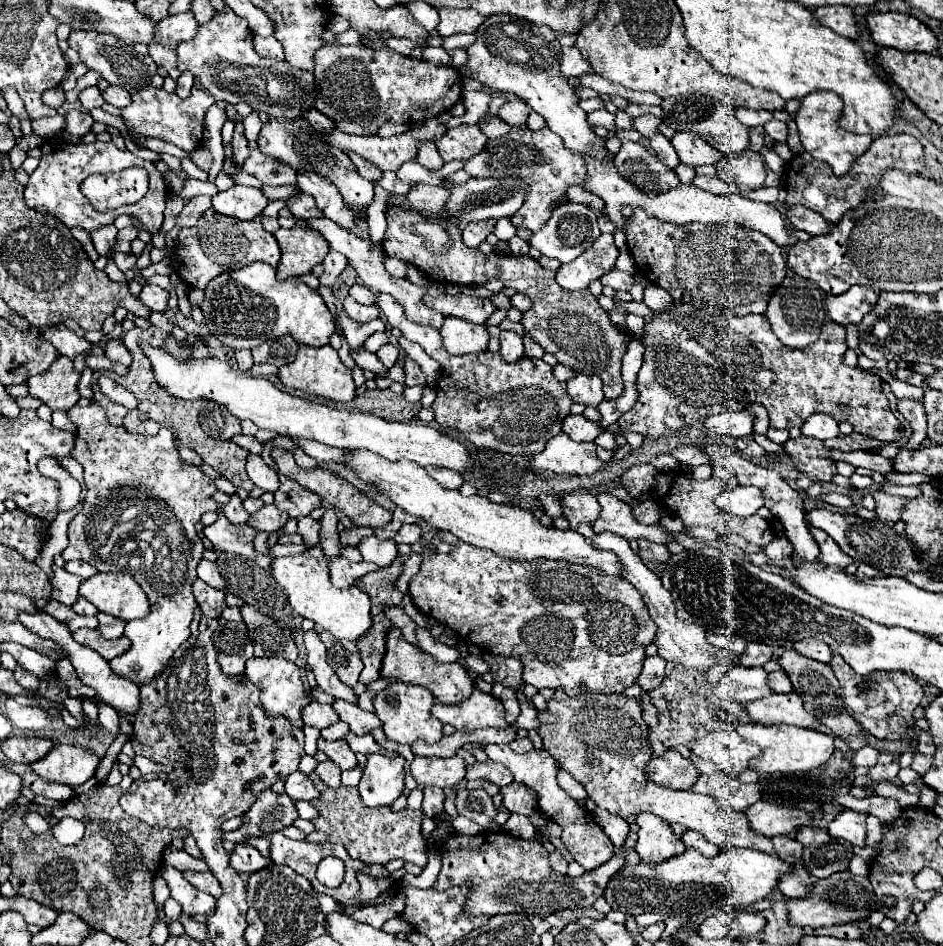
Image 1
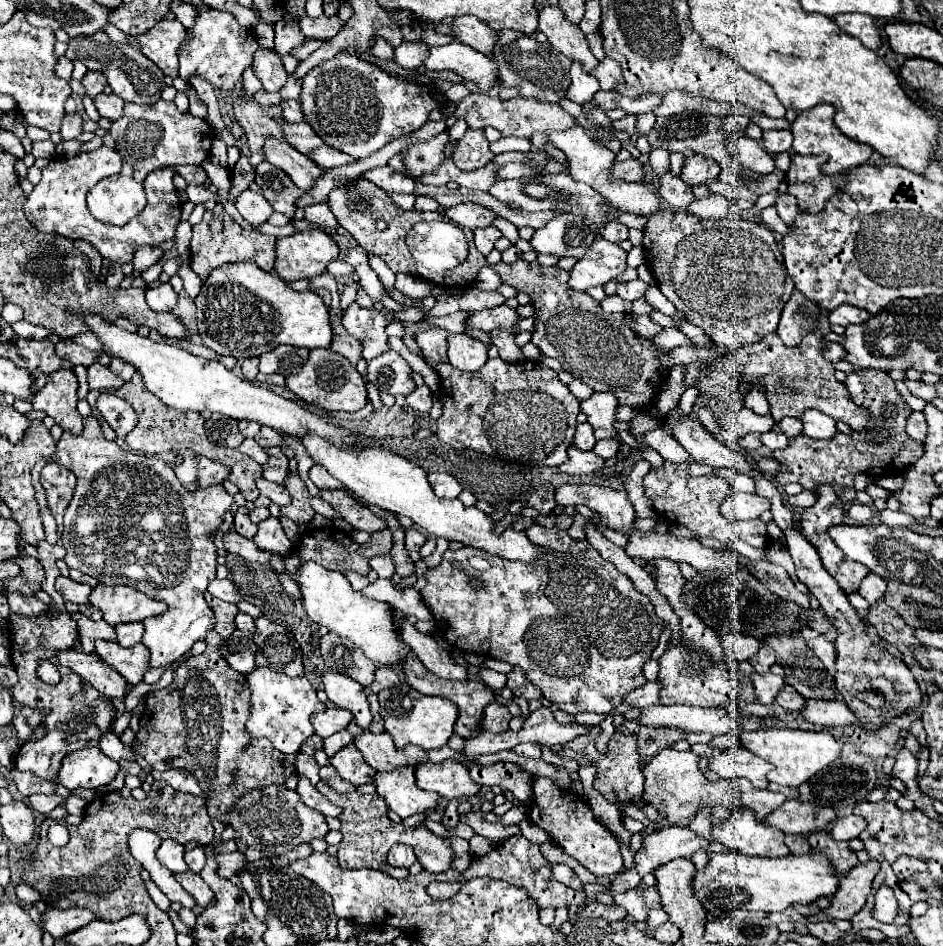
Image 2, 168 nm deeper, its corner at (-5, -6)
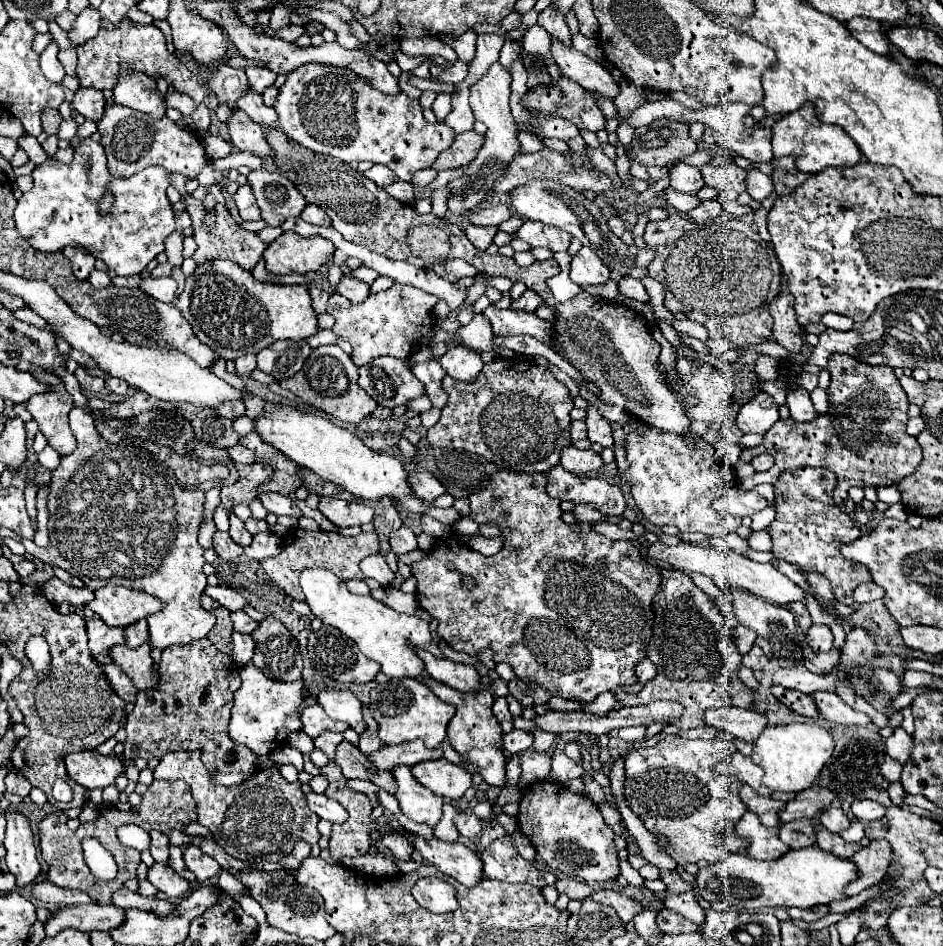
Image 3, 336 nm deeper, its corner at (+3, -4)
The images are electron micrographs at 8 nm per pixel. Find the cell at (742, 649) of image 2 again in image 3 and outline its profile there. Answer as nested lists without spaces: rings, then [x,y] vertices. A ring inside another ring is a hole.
[[[738,626],[736,630],[734,630],[734,644],[738,646],[738,652],[744,656],[744,654],[748,654],[750,652],[750,648],[754,646],[754,640],[756,640],[756,634],[754,634],[754,630],[752,628],[748,628],[748,626]]]

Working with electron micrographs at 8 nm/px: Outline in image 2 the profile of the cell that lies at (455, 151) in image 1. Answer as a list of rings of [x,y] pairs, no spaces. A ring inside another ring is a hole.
[[[472,128],[466,130],[464,138],[456,144],[456,148],[452,152],[452,160],[460,170],[482,168],[492,158],[494,158],[494,154],[490,154],[484,130],[472,130]]]

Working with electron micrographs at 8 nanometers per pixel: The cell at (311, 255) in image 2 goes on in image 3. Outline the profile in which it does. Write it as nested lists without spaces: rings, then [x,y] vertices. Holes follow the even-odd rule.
[[[282,232],[264,250],[266,270],[274,274],[316,272],[334,256],[334,244],[322,236],[304,238],[296,232]]]

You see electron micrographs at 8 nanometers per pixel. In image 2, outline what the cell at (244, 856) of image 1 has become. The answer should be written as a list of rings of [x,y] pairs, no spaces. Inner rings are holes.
[[[232,852],[232,854],[220,854],[218,856],[218,872],[222,878],[236,878],[238,872],[248,864],[246,856],[242,852]]]

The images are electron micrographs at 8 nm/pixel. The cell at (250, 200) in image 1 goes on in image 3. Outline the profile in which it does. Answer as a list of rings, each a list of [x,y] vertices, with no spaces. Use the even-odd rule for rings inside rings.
[[[248,184],[238,188],[238,192],[234,194],[234,202],[238,206],[242,220],[260,220],[260,210],[258,210],[256,198],[252,194],[252,188]]]

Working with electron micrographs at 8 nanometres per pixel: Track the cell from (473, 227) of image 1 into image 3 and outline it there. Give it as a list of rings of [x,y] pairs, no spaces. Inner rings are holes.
[[[468,226],[466,228],[466,236],[468,240],[478,248],[478,250],[486,250],[492,244],[494,234],[498,232],[498,228],[482,228],[482,226]]]

